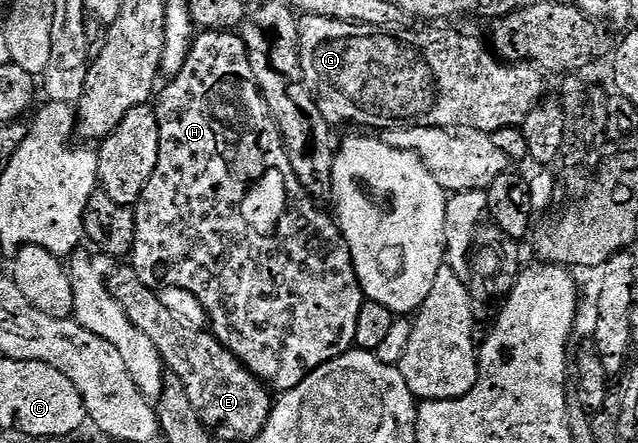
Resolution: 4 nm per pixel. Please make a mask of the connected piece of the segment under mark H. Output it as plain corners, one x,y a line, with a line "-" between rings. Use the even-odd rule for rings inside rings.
202,31
201,34
195,38
194,42
190,44
190,52
184,61
184,69
180,69
180,73
173,76
167,83
170,84
168,84
166,88
164,88
165,86
161,88
161,91
163,90
162,96
160,96
161,91
157,96
157,99
159,98
158,111
156,107
156,118
158,120
158,164
152,173
152,177
148,181
148,185
144,189
144,193
136,200
136,206
133,208
134,220
136,221
136,241
134,242
134,249
132,252
132,266
134,272
138,274
140,281
144,281
144,285
148,285
149,287
155,289
175,287
176,289
188,290
189,293
194,294
207,311
209,330
212,332
214,338
219,339
219,341
221,341
257,379
262,380
267,387
278,393
285,393
292,389
296,389
296,385
300,385
300,381
304,381
304,377
308,377
316,369
320,369
320,365
324,365
328,361
332,361
336,357
348,353
356,344
356,321
360,318
360,309
364,302
364,296
360,281
356,277
356,269
352,261
350,247
346,244
346,240
342,238
342,233
338,229
335,216
331,214
331,212
329,215
328,212
321,211
320,208
314,207
318,206
315,200
300,185
300,181
296,177
296,173
290,164
290,158
286,152
282,134
278,131
276,121
270,112
270,106
266,104
266,99
263,97
262,91
256,85
256,77
252,73
252,65
248,61
248,49
244,45
241,34
235,33
234,31

